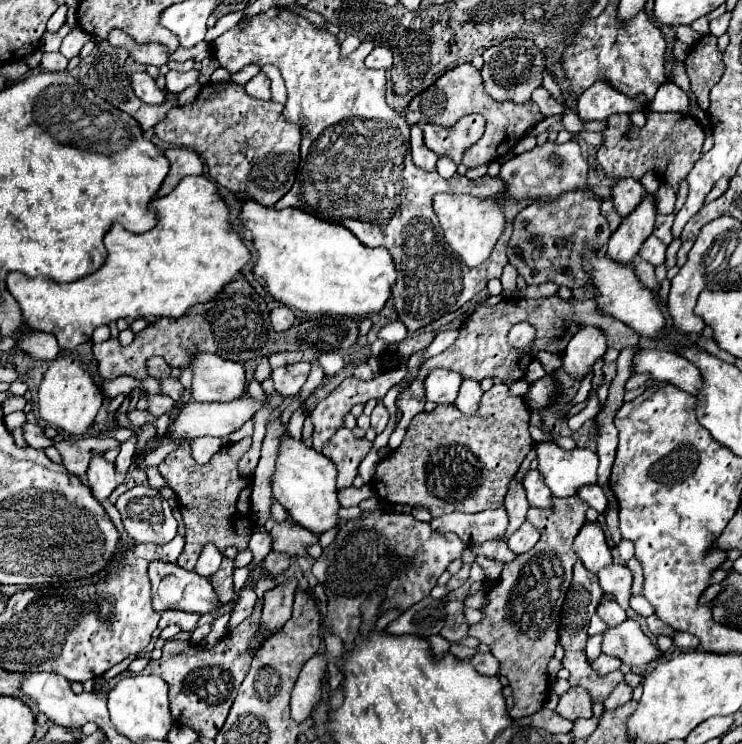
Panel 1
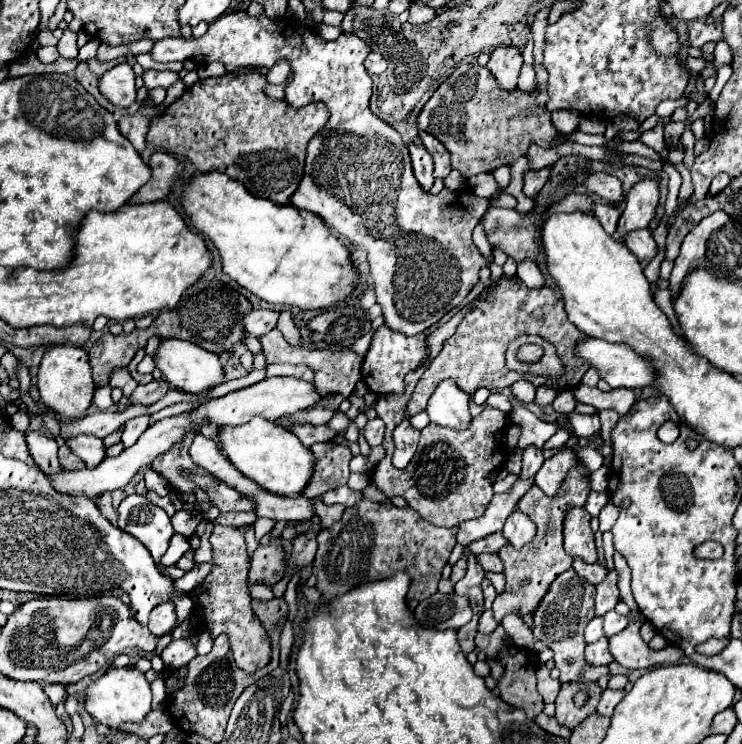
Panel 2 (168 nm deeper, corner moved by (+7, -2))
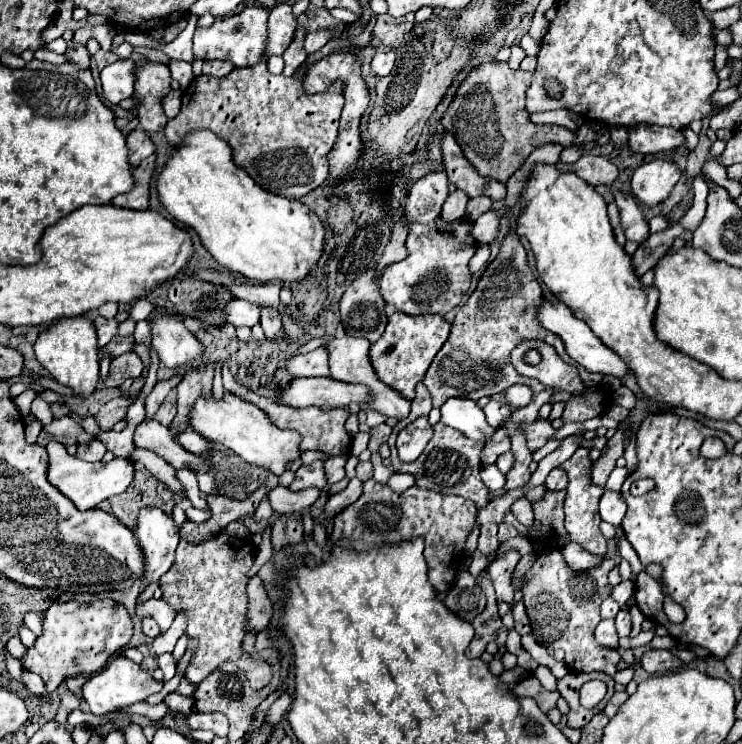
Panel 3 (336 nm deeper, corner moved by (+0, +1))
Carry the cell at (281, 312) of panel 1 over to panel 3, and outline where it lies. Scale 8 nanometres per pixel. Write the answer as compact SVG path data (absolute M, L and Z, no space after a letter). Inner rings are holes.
M235 300L235 302L231 302L231 306L227 306L227 320L237 328L241 328L241 326L253 328L261 320L261 310L259 310L259 306L251 304L251 302Z

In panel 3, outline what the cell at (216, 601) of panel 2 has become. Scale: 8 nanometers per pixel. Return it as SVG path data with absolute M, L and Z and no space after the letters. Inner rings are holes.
M217 534L207 542L189 544L179 542L175 552L175 562L159 578L163 588L163 598L175 608L185 610L189 624L185 634L199 640L199 648L189 662L185 678L199 684L211 670L221 662L235 662L247 676L251 688L259 690L271 682L273 668L265 660L255 660L243 650L243 636L247 628L247 594L245 586L249 580L249 570L255 562L255 546L249 540L239 540L235 536Z

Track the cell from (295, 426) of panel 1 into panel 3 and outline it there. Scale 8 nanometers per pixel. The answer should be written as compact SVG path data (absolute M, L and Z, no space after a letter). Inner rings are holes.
M261 308L261 328L265 332L267 338L283 338L287 340L285 336L285 330L283 330L283 324L279 322L279 314L275 314L275 310L263 310Z

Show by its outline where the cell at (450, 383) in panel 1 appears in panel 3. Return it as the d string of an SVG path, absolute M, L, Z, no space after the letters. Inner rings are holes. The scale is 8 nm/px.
M449 398L441 406L441 422L463 432L471 440L489 440L495 432L485 420L483 410L469 398Z

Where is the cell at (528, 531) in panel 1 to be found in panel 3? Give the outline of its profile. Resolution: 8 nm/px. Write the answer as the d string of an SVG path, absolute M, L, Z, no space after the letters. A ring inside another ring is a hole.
M527 498L517 500L511 506L511 514L523 524L523 526L533 526L533 510L531 510L531 502Z

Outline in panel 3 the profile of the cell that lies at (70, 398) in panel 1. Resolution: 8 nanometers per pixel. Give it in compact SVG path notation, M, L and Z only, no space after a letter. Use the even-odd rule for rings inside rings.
M61 318L51 330L39 334L35 342L35 356L45 370L59 382L69 386L75 394L87 398L95 392L99 382L99 356L97 356L97 334L89 318Z

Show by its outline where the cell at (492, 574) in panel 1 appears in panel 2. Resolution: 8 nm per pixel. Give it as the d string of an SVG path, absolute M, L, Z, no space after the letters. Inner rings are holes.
M482 553L482 555L478 555L478 561L484 567L484 571L502 573L502 561L500 561L498 553Z

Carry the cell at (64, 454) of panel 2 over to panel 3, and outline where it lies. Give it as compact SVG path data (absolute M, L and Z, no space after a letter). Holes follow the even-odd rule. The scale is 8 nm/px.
M95 438L95 440L91 442L91 446L79 446L79 448L77 448L77 456L79 456L81 460L85 460L85 462L99 462L99 460L103 458L105 450L107 450L107 448Z

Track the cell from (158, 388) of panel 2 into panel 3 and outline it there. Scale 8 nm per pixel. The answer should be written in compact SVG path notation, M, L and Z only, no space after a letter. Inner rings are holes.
M119 396L115 400L109 400L107 404L103 404L103 408L99 410L99 414L95 416L101 430L111 430L113 424L117 424L121 418L127 416L127 406L133 404L139 396Z

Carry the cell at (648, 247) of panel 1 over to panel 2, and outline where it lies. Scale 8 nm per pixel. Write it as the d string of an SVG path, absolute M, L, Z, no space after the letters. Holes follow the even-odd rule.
M638 229L628 235L624 235L626 247L642 261L642 259L652 259L656 255L656 241L648 229Z

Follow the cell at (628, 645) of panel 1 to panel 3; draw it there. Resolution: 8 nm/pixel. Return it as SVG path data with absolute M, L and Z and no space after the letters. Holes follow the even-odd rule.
M647 650L641 656L641 666L649 674L661 674L667 670L677 670L683 662L671 650Z

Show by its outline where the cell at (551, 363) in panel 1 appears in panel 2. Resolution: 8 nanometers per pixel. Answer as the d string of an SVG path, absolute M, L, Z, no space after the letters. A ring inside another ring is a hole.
M545 386L539 387L536 389L536 396L534 402L538 406L544 407L548 404L551 404L555 399L555 397L557 396L557 394L558 392L552 388L545 387Z

